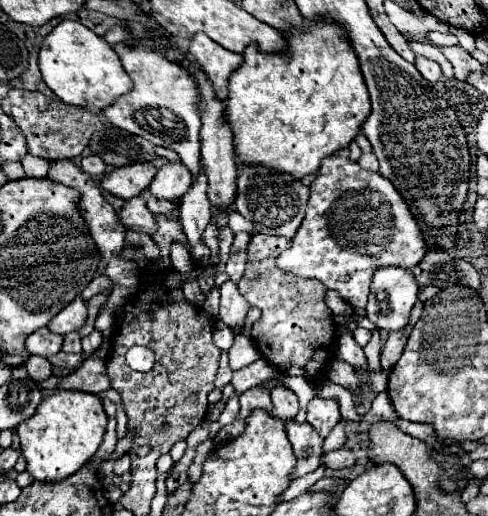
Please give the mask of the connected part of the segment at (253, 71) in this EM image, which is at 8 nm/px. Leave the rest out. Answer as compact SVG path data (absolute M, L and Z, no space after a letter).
M309 22L307 30L289 30L283 36L287 40L285 52L263 54L255 44L245 48L245 62L229 80L227 122L233 130L235 152L239 152L241 162L277 168L295 178L303 178L305 174L317 172L323 158L349 146L359 134L361 122L369 116L371 102L361 68L357 66L357 54L345 42L345 30L341 26L333 26L333 22Z

